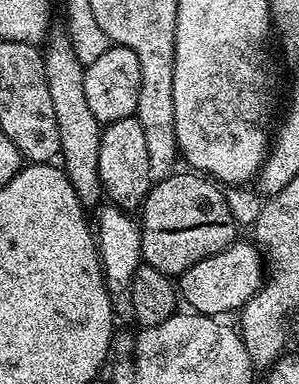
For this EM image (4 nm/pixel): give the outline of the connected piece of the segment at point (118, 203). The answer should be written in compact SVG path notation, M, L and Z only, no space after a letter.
M128 115L114 123L104 124L99 145L99 169L101 190L110 204L133 213L144 204L155 180L151 177L151 165L147 161L147 136L136 117Z

